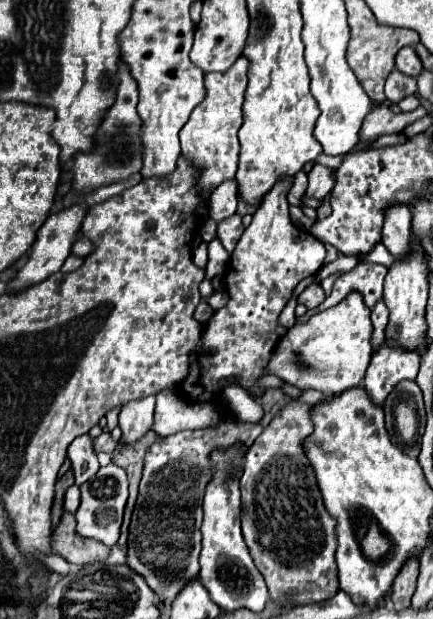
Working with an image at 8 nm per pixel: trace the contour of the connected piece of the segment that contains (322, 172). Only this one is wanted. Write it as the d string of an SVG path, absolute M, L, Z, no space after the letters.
M314 164L314 168L308 172L308 182L310 182L308 184L308 196L324 200L334 186L332 172L334 172L332 168L326 168L322 164Z

